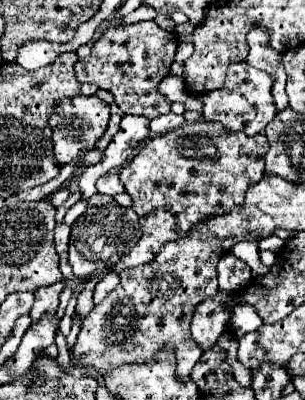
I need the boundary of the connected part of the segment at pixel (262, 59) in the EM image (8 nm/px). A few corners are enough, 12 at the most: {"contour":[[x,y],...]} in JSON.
{"contour":[[265,29],[247,35],[247,63],[273,77],[277,111],[289,105],[281,53]]}

